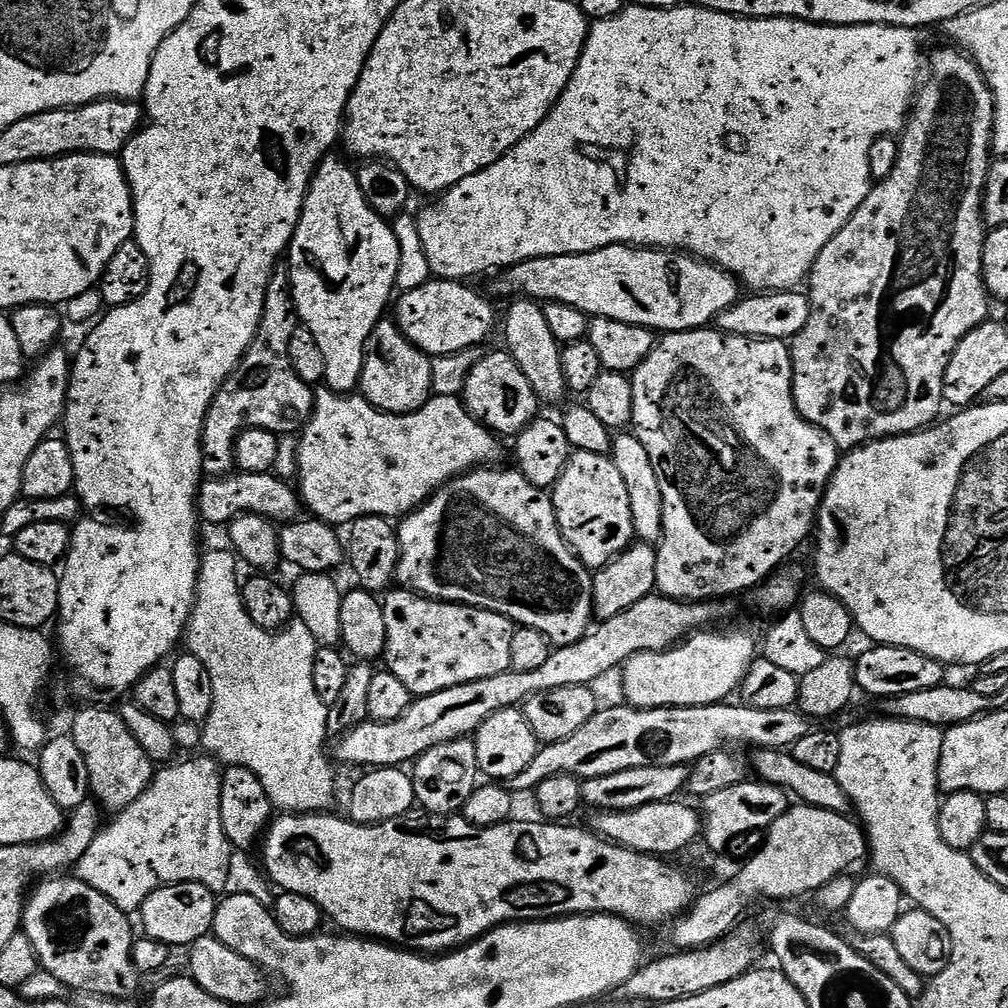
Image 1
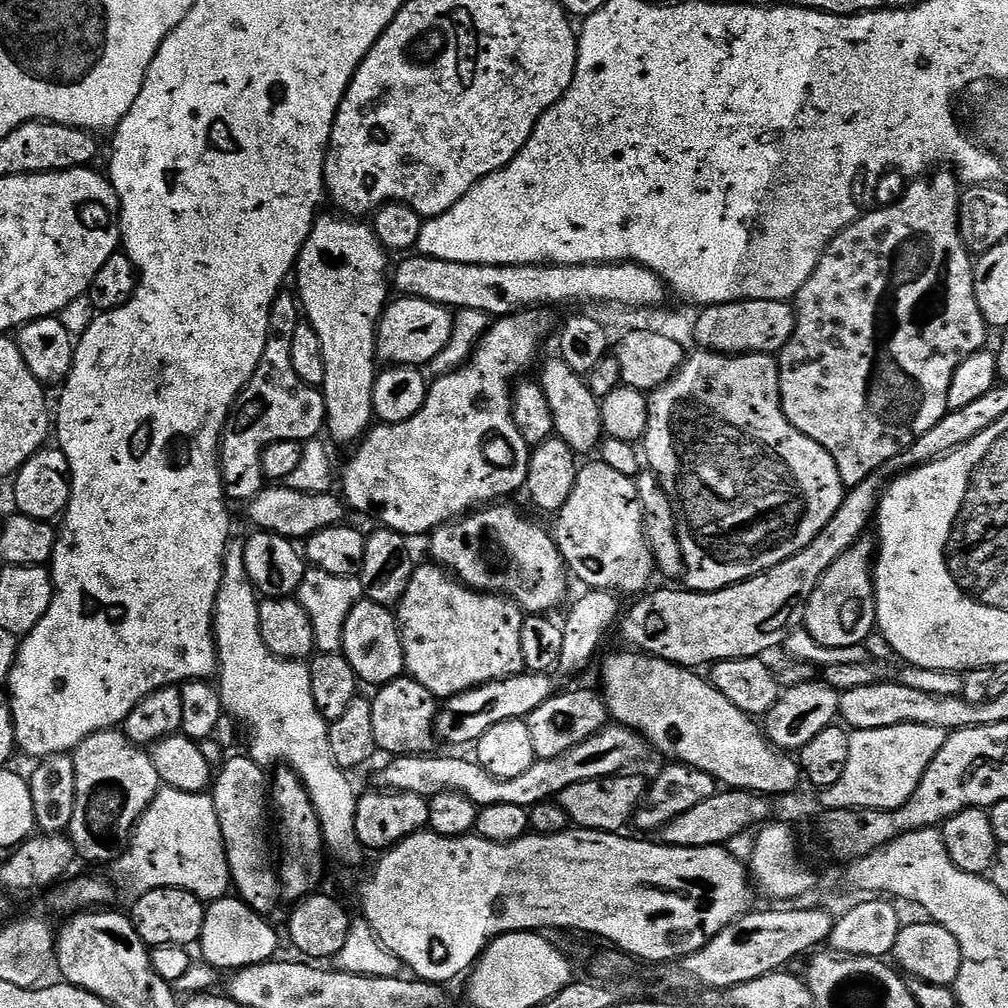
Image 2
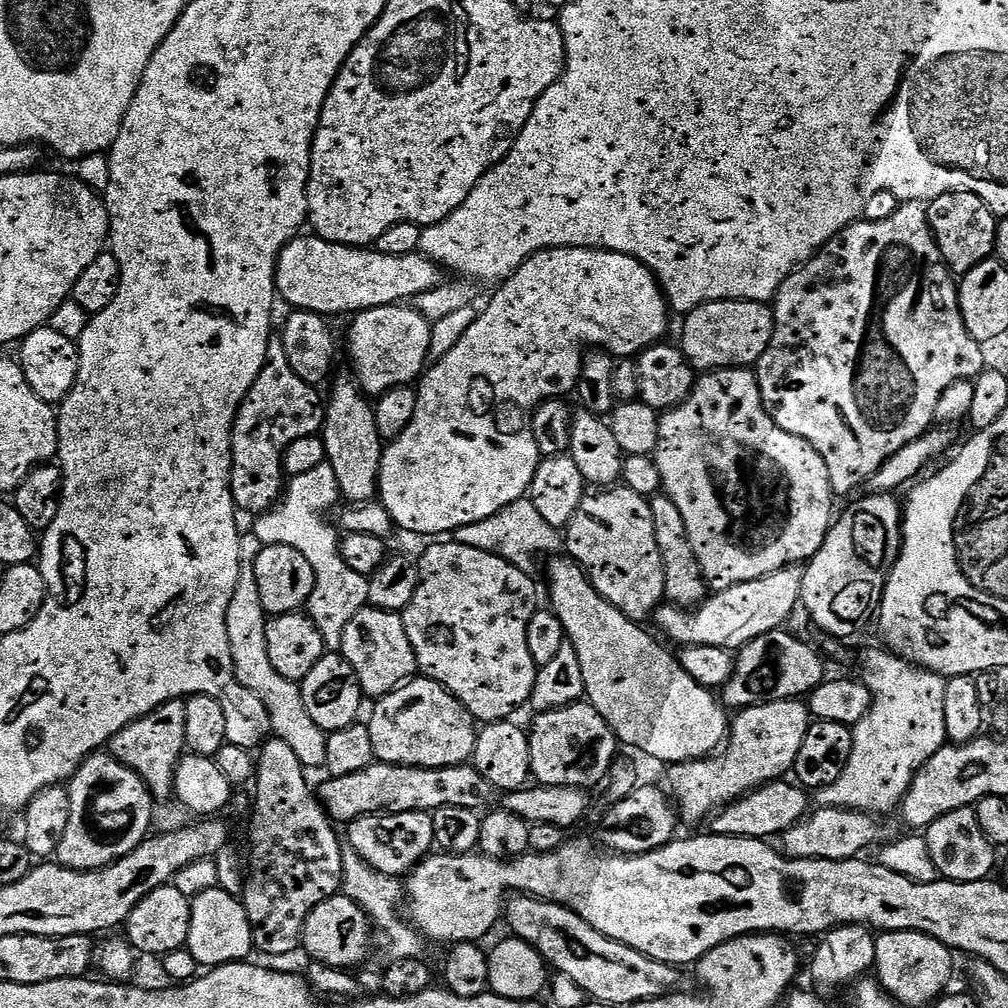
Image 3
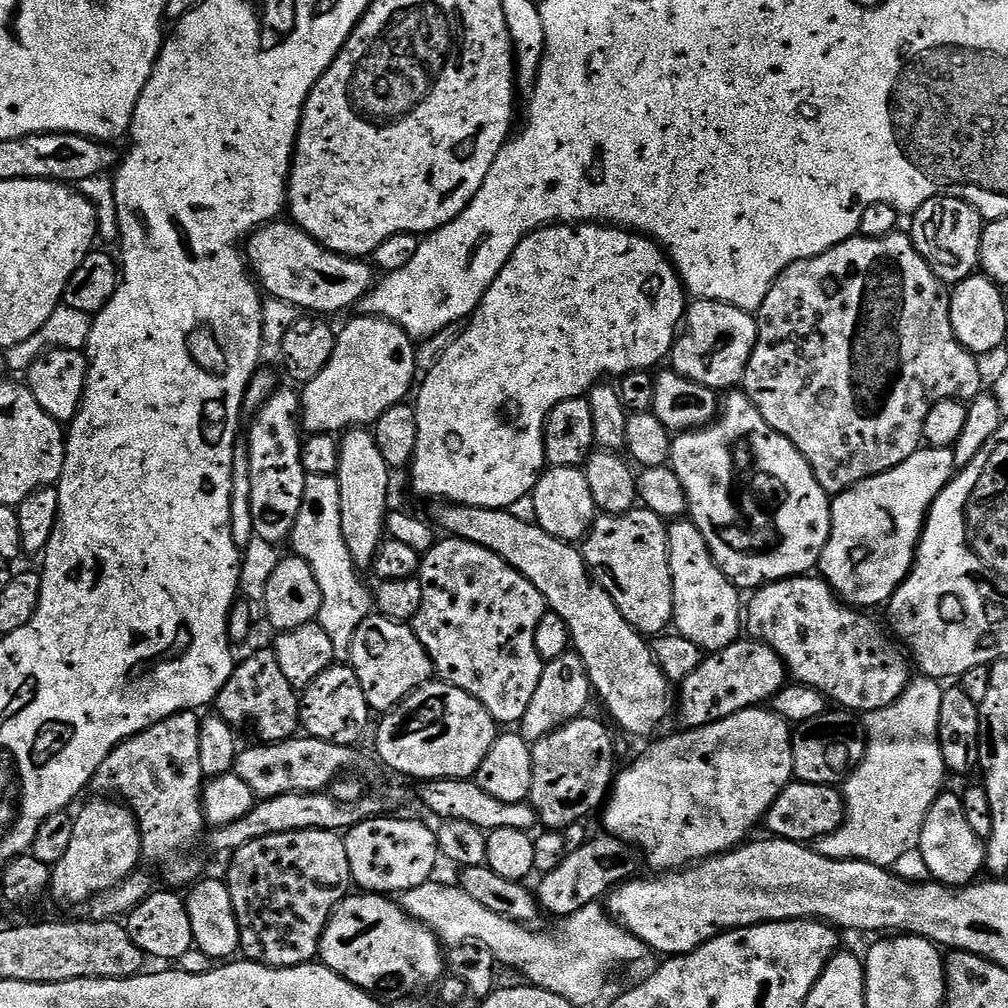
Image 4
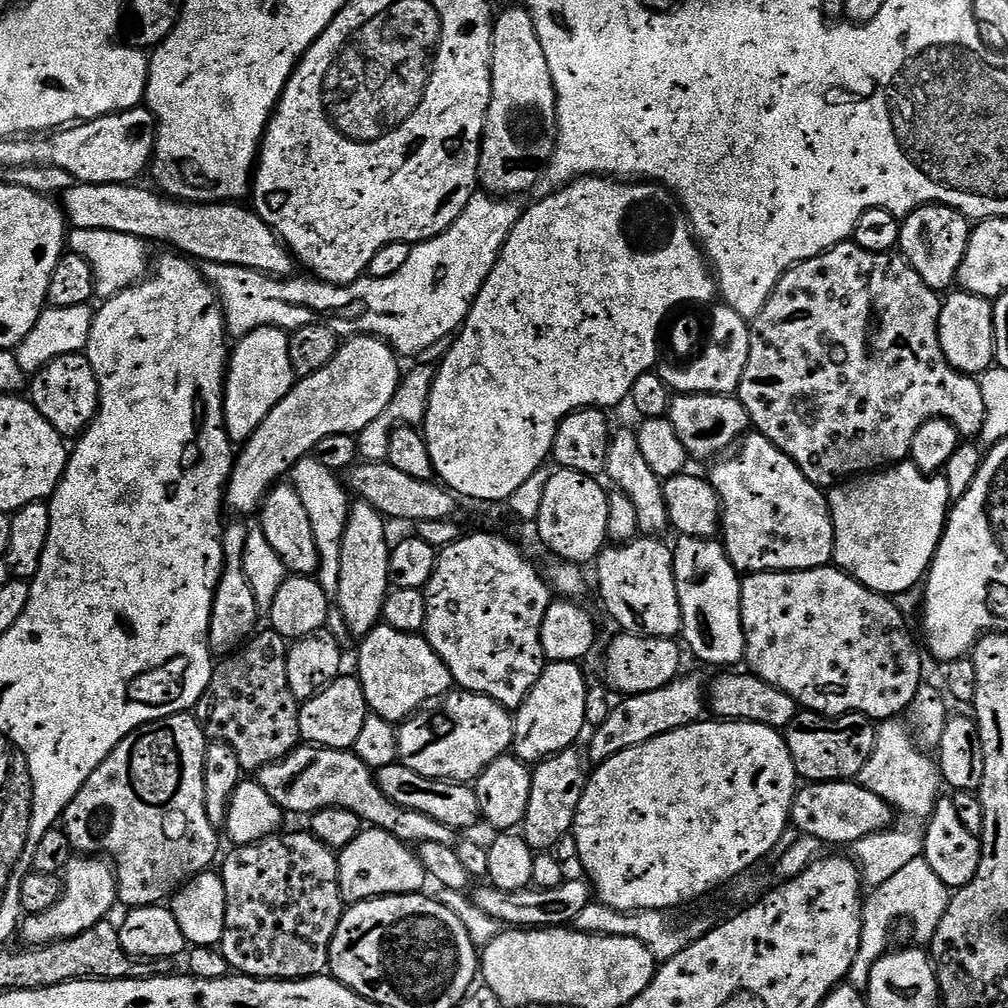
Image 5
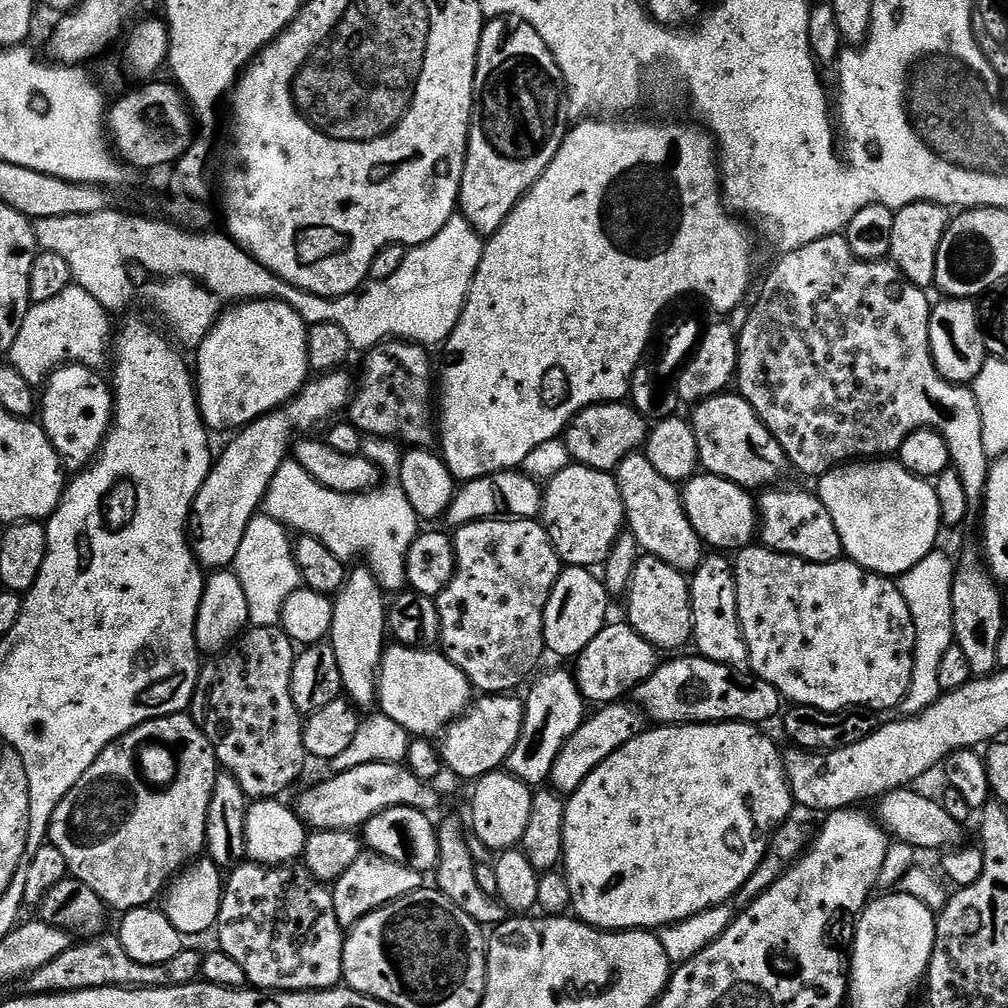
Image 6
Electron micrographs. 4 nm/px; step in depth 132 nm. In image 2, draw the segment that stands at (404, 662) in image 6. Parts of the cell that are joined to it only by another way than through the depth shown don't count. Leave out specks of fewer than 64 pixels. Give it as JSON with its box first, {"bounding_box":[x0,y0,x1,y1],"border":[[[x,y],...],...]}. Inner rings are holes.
{"bounding_box":[342,599,405,686],"border":[[[361,599],[360,603],[354,606],[354,610],[350,610],[350,618],[346,618],[342,655],[356,671],[357,681],[364,683],[365,680],[368,684],[383,686],[391,680],[401,679],[405,675],[404,655],[400,641],[400,625],[397,624],[395,615],[383,604]]]}

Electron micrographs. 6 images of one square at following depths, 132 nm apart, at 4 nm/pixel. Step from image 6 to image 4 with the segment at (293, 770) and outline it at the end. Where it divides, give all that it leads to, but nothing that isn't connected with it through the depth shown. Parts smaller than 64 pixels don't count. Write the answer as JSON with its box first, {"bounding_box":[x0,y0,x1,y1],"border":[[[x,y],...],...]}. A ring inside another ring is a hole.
{"bounding_box":[214,647,301,744],"border":[[[271,647],[246,657],[233,667],[226,686],[222,686],[216,696],[214,712],[231,728],[243,730],[249,724],[256,731],[255,739],[265,744],[291,740],[301,731],[300,696],[297,689],[286,682],[286,674],[282,674],[282,666],[278,666],[278,658]]]}

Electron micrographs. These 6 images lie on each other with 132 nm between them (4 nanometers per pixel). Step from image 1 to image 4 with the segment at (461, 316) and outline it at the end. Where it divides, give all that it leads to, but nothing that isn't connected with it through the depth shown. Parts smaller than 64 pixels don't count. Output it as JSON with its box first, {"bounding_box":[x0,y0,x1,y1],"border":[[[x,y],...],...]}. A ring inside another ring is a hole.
{"bounding_box":[300,315,417,434],"border":[[[357,315],[355,319],[350,321],[344,329],[339,329],[334,354],[330,362],[326,362],[322,374],[318,374],[318,378],[303,385],[300,392],[300,407],[302,409],[302,428],[305,433],[340,434],[345,430],[375,425],[376,420],[382,418],[386,410],[390,410],[390,406],[405,403],[417,383],[417,345],[412,337],[406,334],[406,330],[402,330],[394,322],[384,320],[380,316]]]}

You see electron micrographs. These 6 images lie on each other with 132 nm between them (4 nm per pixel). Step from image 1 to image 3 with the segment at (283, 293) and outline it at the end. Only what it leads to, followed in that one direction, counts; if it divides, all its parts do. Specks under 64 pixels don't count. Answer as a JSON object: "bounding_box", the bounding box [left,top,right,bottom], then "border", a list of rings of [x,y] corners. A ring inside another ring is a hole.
{"bounding_box":[232,338,326,514],"border":[[[279,338],[268,342],[266,362],[254,382],[254,386],[240,403],[236,421],[232,427],[232,497],[241,513],[263,514],[272,511],[280,503],[286,491],[284,475],[284,451],[292,443],[303,436],[315,436],[323,429],[326,400],[319,396],[313,385],[302,382],[298,374],[294,374],[290,361],[286,358],[286,346],[282,346]]]}

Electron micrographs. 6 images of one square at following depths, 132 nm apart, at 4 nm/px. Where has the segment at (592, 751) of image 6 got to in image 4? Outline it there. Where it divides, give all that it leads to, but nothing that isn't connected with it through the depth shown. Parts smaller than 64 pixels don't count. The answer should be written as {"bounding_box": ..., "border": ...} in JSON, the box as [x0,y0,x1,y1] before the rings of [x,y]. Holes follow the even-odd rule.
{"bounding_box":[678,638,789,729],"border":[[[741,638],[726,650],[705,655],[704,661],[678,684],[678,716],[685,729],[710,726],[747,708],[767,705],[789,683],[782,658],[760,640]]]}

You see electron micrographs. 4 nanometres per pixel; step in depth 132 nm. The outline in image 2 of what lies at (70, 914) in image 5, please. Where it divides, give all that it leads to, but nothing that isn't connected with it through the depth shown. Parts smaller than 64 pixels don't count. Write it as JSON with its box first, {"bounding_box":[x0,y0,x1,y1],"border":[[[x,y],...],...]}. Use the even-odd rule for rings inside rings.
{"bounding_box":[67,728,162,865],"border":[[[107,728],[85,738],[71,753],[76,767],[76,797],[74,798],[74,818],[70,822],[67,835],[76,847],[76,855],[82,861],[93,860],[96,864],[111,865],[129,848],[132,836],[144,812],[154,802],[156,792],[162,787],[158,770],[154,770],[151,755],[141,745],[133,742],[123,730]]]}

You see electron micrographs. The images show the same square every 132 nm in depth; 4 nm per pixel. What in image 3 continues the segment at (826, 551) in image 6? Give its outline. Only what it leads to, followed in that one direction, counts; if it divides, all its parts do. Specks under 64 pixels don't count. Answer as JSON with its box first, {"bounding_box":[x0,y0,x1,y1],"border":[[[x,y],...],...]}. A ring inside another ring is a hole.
{"bounding_box":[654,368,834,590],"border":[[[723,368],[717,372],[701,375],[692,388],[691,394],[676,408],[670,408],[660,416],[654,463],[660,475],[663,491],[674,502],[674,506],[678,506],[682,514],[682,522],[686,522],[686,534],[690,538],[690,546],[694,550],[698,566],[702,570],[704,579],[713,589],[723,590],[738,586],[742,582],[754,582],[783,568],[811,560],[822,546],[824,539],[828,537],[828,529],[834,523],[834,515],[832,516],[834,493],[830,486],[830,474],[826,470],[826,462],[822,462],[822,454],[818,454],[818,450],[814,450],[810,442],[782,430],[782,426],[778,426],[774,418],[770,418],[762,402],[762,394],[758,390],[756,374],[752,368]]]}

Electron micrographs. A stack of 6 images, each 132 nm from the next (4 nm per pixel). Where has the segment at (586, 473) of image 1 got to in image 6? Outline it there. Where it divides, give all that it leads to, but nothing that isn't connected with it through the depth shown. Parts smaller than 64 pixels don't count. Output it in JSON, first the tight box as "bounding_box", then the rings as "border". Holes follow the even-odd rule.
{"bounding_box":[626,555,692,650],"border":[[[641,555],[640,561],[634,566],[626,593],[627,623],[658,650],[680,648],[684,643],[687,645],[692,639],[692,599],[688,586],[685,573],[662,562],[657,556]]]}

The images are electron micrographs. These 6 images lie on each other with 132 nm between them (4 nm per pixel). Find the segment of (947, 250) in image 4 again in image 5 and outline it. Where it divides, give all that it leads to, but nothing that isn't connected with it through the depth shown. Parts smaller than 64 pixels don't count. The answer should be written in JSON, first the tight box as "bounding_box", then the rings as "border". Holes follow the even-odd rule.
{"bounding_box":[898,202,969,294],"border":[[[933,202],[916,208],[903,217],[898,252],[919,274],[922,282],[926,282],[926,286],[930,286],[937,294],[944,294],[957,283],[956,275],[968,249],[969,235],[969,217],[963,216],[956,208]]]}

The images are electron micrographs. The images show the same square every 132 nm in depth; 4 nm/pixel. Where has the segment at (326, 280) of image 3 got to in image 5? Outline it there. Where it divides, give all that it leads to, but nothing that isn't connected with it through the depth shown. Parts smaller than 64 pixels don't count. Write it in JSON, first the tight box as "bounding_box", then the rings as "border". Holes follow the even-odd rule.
{"bounding_box":[62,186,298,276],"border":[[[76,186],[76,189],[62,200],[67,219],[76,226],[105,228],[147,238],[149,241],[165,240],[176,247],[173,249],[177,253],[209,264],[242,266],[265,274],[273,272],[276,276],[288,276],[298,268],[297,261],[283,240],[251,207],[243,208],[245,205],[240,202],[175,204],[172,200],[163,200],[156,192],[147,192],[144,188],[136,187],[140,186]]]}

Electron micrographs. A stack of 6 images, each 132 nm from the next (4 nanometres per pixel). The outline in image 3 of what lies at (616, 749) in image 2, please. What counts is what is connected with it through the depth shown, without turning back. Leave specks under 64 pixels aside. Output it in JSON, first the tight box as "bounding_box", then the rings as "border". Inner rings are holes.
{"bounding_box":[318,762,494,822],"border":[[[373,762],[366,766],[366,770],[328,778],[328,781],[318,788],[318,795],[325,812],[333,821],[351,822],[363,816],[407,812],[431,814],[439,808],[484,810],[489,807],[487,804],[492,800],[494,789],[471,763],[445,768],[411,768],[405,764]]]}

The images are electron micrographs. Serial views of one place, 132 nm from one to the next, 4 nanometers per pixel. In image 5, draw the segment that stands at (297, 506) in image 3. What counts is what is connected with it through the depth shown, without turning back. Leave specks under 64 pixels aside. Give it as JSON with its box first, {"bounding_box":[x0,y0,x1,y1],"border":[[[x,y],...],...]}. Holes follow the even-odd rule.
{"bounding_box":[290,454,350,586],"border":[[[309,454],[296,463],[290,473],[291,483],[302,498],[302,506],[306,506],[306,514],[310,514],[310,526],[314,530],[314,538],[318,542],[320,559],[322,561],[319,579],[325,585],[334,586],[340,581],[340,547],[344,537],[344,527],[348,525],[348,510],[350,507],[349,493],[339,484],[337,473],[326,470],[315,455]]]}

